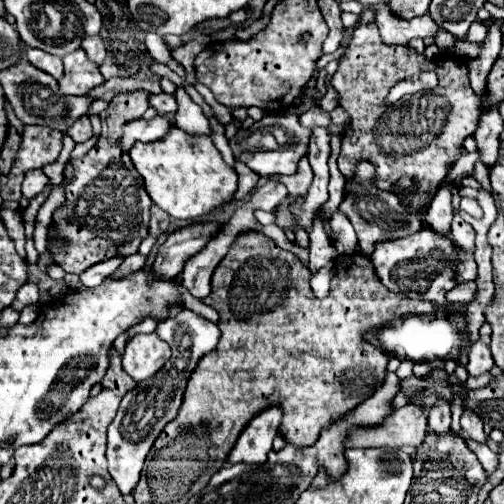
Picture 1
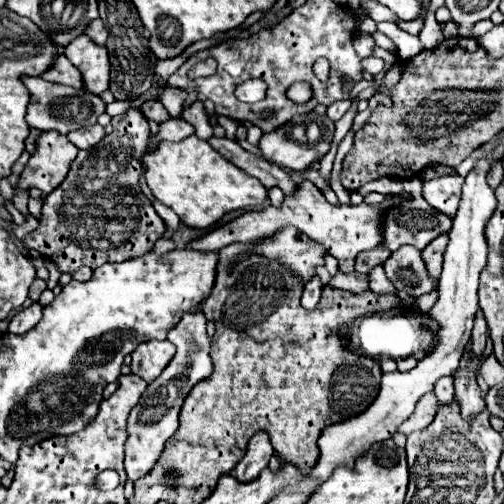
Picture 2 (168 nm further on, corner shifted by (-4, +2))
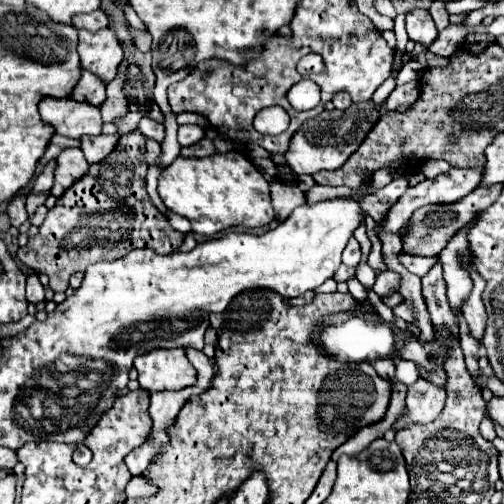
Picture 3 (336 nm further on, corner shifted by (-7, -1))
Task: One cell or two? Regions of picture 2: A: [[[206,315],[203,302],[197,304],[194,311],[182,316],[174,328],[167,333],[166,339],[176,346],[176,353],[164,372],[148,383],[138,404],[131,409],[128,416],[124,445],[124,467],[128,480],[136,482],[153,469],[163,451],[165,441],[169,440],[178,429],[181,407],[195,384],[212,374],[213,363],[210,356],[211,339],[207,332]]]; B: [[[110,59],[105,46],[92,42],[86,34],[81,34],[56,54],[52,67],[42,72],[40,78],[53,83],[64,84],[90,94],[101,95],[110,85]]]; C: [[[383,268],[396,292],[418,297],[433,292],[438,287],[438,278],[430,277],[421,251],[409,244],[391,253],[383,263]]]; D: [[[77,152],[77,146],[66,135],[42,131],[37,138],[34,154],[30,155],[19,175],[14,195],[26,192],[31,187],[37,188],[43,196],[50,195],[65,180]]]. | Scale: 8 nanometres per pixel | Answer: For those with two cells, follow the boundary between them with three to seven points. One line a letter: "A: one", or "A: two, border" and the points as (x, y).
A: one
B: two, border (62, 51), (80, 73), (82, 88)
C: one
D: one

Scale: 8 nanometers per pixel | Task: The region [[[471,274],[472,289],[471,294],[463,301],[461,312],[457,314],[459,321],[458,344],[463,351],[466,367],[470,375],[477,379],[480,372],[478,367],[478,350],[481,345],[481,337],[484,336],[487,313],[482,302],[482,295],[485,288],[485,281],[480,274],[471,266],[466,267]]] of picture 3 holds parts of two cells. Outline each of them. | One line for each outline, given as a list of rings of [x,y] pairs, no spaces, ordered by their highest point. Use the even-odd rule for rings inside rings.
[[[471,266],[466,267],[471,274],[472,289],[471,294],[463,301],[463,307],[460,314],[469,325],[470,333],[473,338],[481,340],[484,336],[484,328],[486,327],[487,313],[486,308],[482,302],[482,295],[485,288],[485,281],[480,277],[480,274],[475,271],[475,268]]]
[[[458,313],[457,318],[459,321],[459,332],[457,333],[457,337],[460,336],[460,339],[457,339],[457,342],[460,344],[463,351],[468,372],[470,372],[470,375],[473,376],[473,378],[477,379],[481,370],[480,367],[478,367],[478,350],[480,349],[481,340],[473,338],[469,330],[469,325],[463,315]]]

